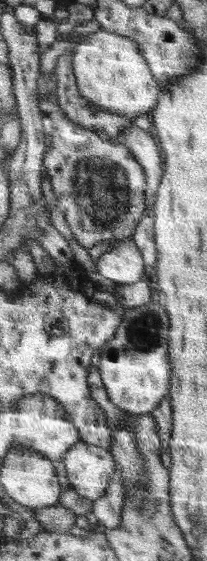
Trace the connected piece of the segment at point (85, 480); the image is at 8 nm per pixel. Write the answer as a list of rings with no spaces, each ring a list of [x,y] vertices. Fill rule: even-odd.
[[[82,441],[63,461],[72,487],[90,502],[96,503],[108,494],[118,466],[110,449]]]

